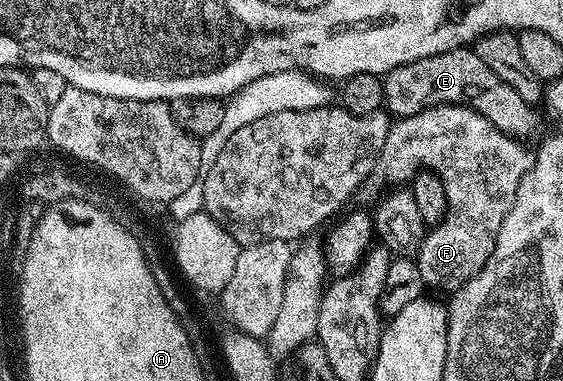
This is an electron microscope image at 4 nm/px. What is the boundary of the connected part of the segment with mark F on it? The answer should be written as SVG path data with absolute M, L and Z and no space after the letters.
M430 106L414 116L396 118L389 125L386 144L374 171L375 177L380 177L384 182L392 182L388 184L404 184L413 178L418 170L433 170L442 180L446 192L448 214L437 226L431 227L425 233L414 258L429 291L455 292L490 260L498 228L502 228L502 220L506 220L506 212L510 212L522 176L526 176L532 166L533 151L524 146L527 145L521 139L502 133L498 128L494 128L494 124L490 124L490 120L486 120L486 116L468 106Z

